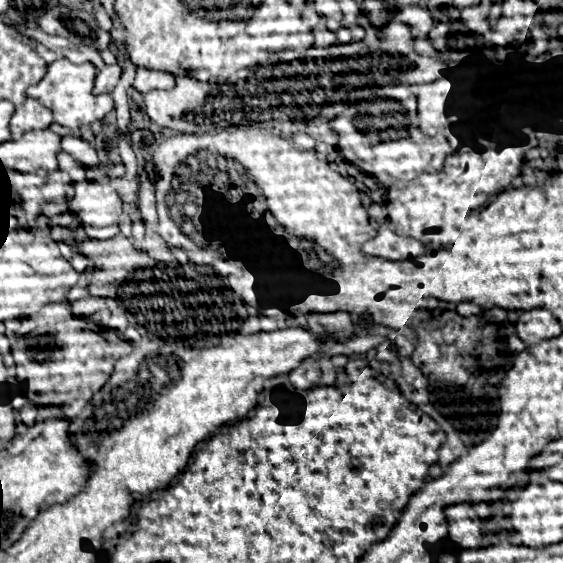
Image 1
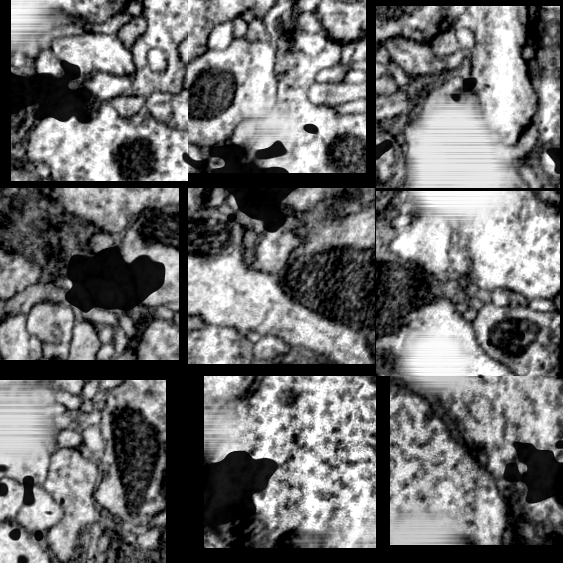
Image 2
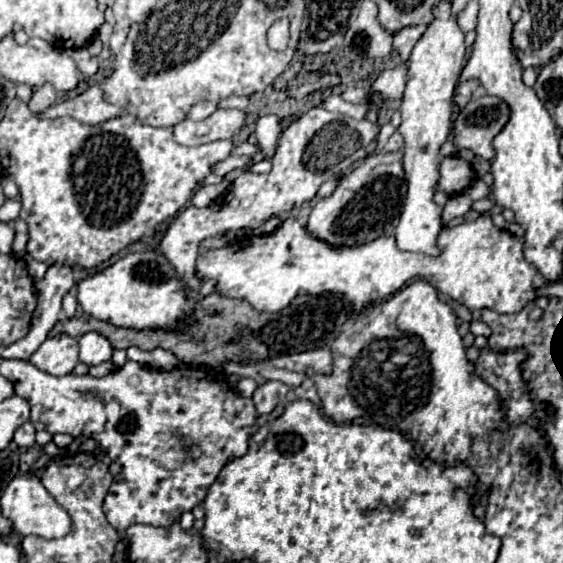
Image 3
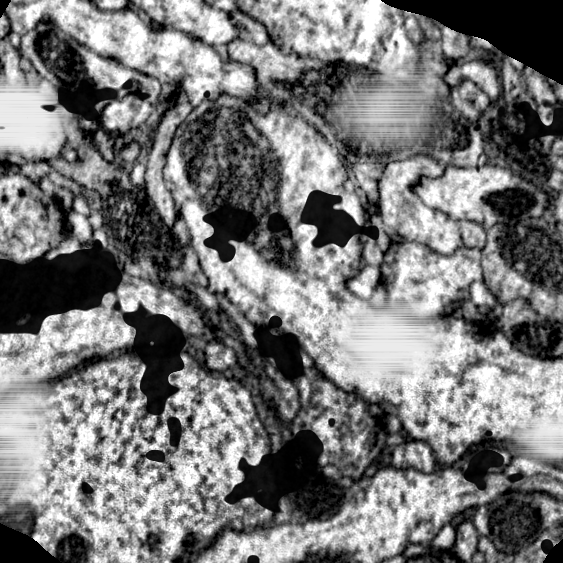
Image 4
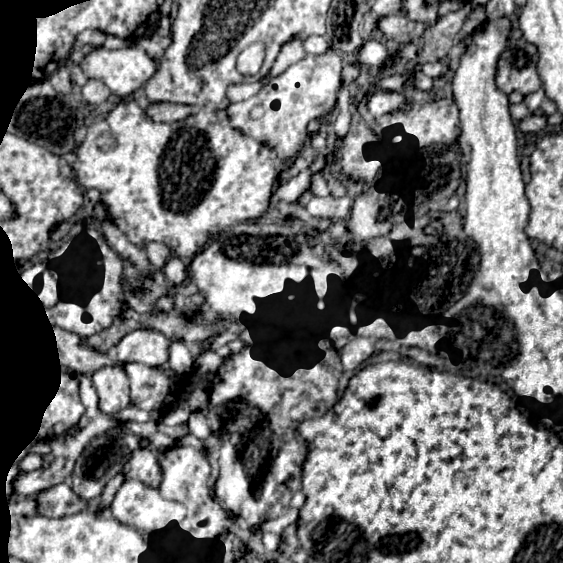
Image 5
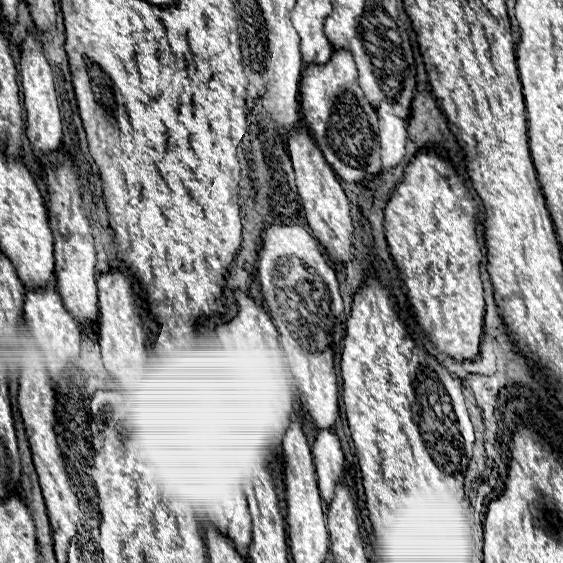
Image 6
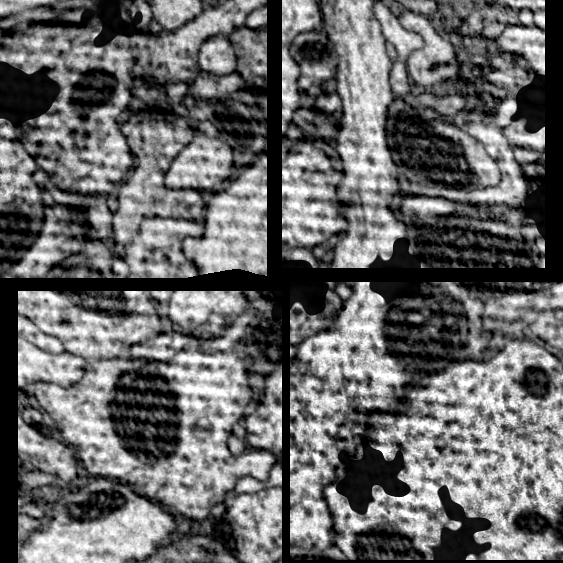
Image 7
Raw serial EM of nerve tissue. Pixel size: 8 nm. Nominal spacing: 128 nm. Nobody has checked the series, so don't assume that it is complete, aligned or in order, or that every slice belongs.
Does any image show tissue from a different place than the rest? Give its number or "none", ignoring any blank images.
6

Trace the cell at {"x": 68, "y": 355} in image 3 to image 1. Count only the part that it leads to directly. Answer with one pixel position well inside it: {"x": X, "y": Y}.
{"x": 534, "y": 326}

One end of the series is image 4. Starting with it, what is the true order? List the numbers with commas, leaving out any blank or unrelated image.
4, 1, 2, 5, 7, 3

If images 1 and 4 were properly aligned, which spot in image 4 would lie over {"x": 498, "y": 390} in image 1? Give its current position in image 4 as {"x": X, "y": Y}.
{"x": 347, "y": 488}

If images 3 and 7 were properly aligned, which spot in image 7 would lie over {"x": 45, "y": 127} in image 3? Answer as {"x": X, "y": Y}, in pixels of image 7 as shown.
{"x": 213, "y": 354}

